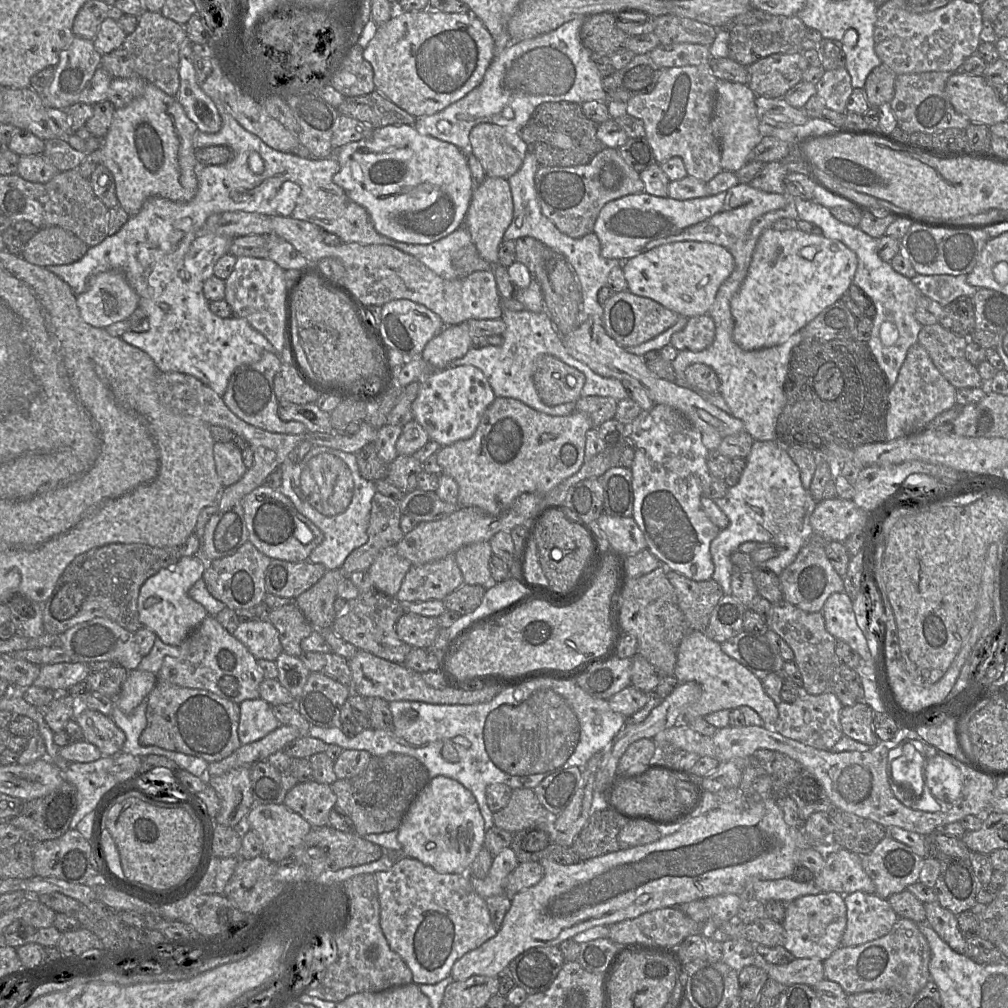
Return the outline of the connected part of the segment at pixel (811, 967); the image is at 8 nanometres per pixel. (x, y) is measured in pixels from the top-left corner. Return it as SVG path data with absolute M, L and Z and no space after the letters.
M754 947L753 965L763 969L768 978L785 986L806 984L815 986L825 979L823 961L812 958L794 958L785 965L773 965L766 962Z

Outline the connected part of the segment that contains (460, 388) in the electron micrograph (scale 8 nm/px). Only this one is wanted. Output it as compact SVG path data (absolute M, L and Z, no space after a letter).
M463 365L435 370L420 382L417 397L412 403L413 419L425 429L429 440L437 442L440 447L449 446L459 440L473 436L484 412L495 398L486 376L475 366Z

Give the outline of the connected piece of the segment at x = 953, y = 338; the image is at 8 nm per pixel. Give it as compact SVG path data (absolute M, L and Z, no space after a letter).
M940 323L922 326L918 343L922 345L939 372L956 388L985 386L976 366L966 358L968 337L945 329Z

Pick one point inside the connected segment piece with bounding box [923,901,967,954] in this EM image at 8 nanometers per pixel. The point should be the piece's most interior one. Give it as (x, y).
(944, 922)

